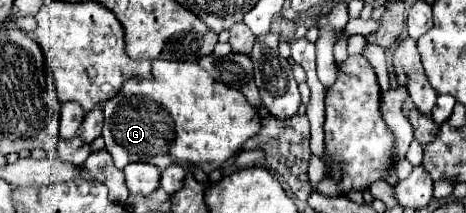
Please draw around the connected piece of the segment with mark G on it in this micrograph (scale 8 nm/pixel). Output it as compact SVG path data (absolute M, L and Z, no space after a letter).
M155 59L151 65L151 79L129 79L123 83L115 99L107 99L107 103L103 103L105 121L101 135L105 139L105 149L115 161L115 167L123 169L129 163L141 161L165 169L167 165L179 163L183 167L199 165L205 173L211 173L259 131L259 111L251 107L237 89L217 83L203 67L199 67L199 63Z

